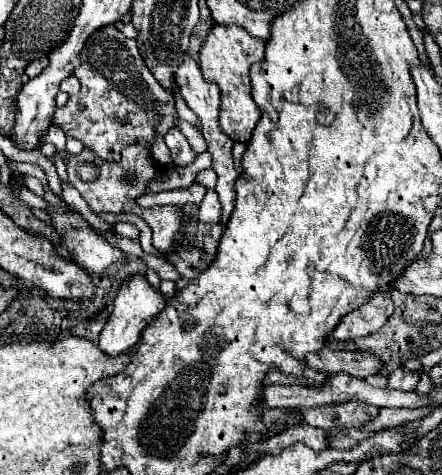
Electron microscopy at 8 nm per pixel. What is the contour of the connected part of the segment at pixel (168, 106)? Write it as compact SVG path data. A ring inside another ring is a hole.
M115 26L95 30L83 50L81 66L73 72L81 82L81 92L69 96L65 108L59 110L59 126L65 134L83 142L101 160L119 162L121 148L135 140L153 142L153 134L165 134L175 126L175 100L161 88L145 66L137 42L129 42Z

